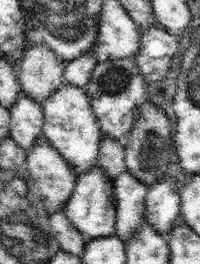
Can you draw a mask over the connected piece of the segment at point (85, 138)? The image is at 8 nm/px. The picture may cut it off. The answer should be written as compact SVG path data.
M65 82L58 85L58 88L44 101L43 107L42 136L57 149L78 179L82 173L98 165L103 138L99 120L91 105L91 97L87 95L84 87Z

